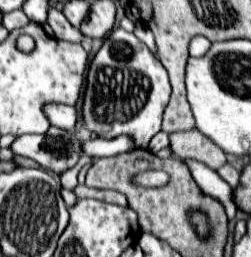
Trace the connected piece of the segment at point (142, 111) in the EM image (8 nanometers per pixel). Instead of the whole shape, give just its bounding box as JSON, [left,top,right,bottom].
[82,27,170,149]

